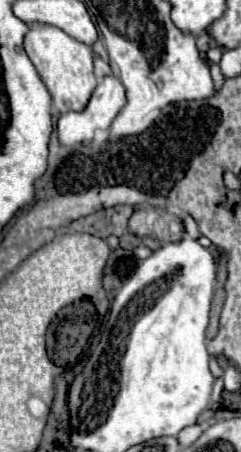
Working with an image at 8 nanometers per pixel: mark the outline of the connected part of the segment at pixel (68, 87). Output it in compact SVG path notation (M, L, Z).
M32 22L28 24L28 32L24 36L24 50L32 64L36 66L44 86L48 88L52 96L52 104L58 112L70 112L70 110L82 110L96 88L96 76L94 76L94 56L92 45L86 46L74 38L70 38L64 30L58 30L56 26Z

